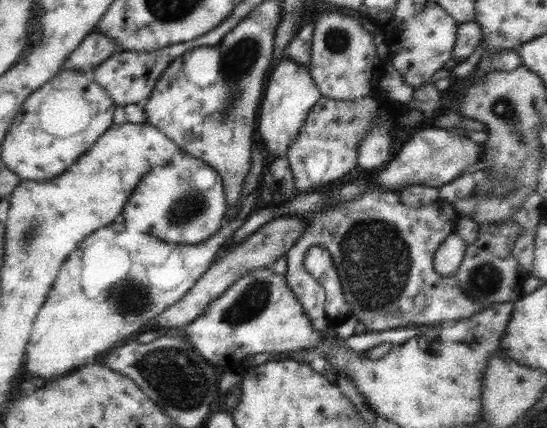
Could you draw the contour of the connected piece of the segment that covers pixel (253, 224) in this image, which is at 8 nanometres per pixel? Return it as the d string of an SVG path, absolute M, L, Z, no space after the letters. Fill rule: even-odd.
M365 186L359 196L340 202L329 202L331 192L298 193L279 206L257 205L232 237L233 242L241 242L278 215L300 215L307 222L304 234L288 251L285 277L295 299L310 319L312 329L326 332L332 326L324 310L324 286L308 273L303 263L305 252L312 245L329 250L350 315L364 324L365 332L382 332L416 324L453 323L490 306L490 303L470 298L453 277L434 271L435 250L446 236L455 232L460 218L453 203L439 199L430 206L410 208L400 202L399 192L379 186Z

